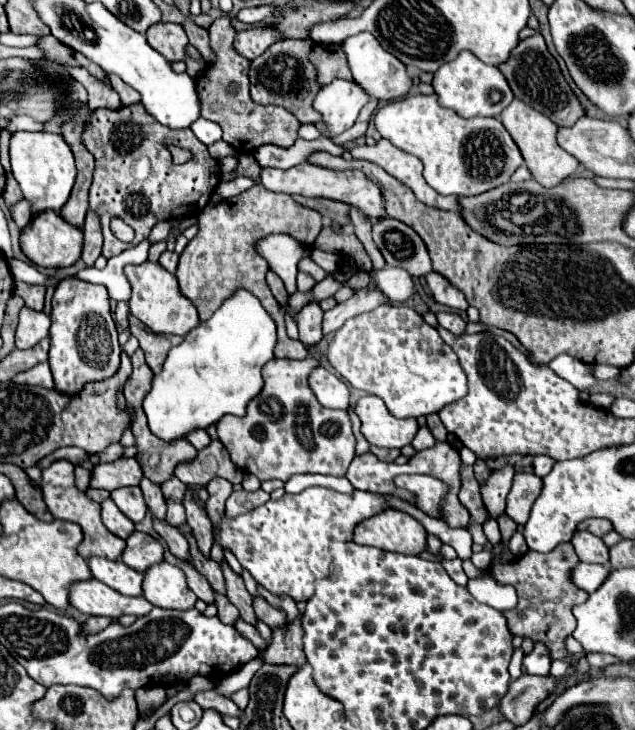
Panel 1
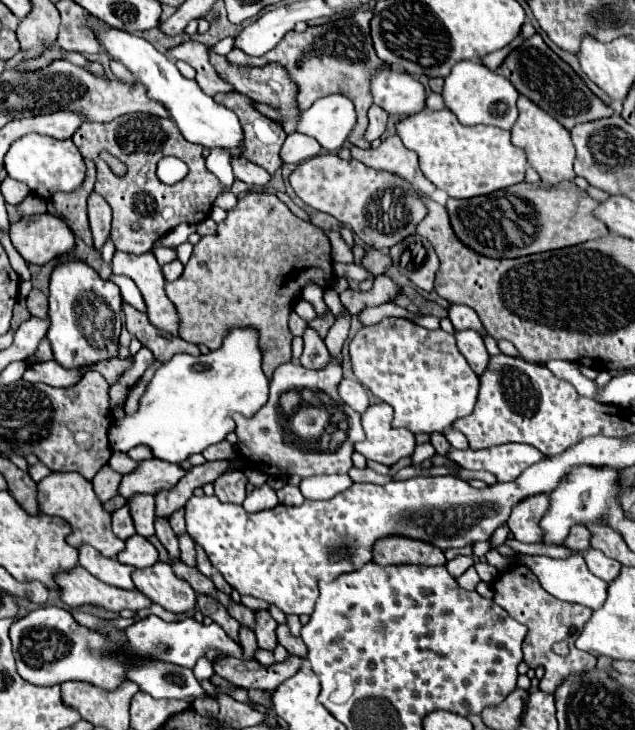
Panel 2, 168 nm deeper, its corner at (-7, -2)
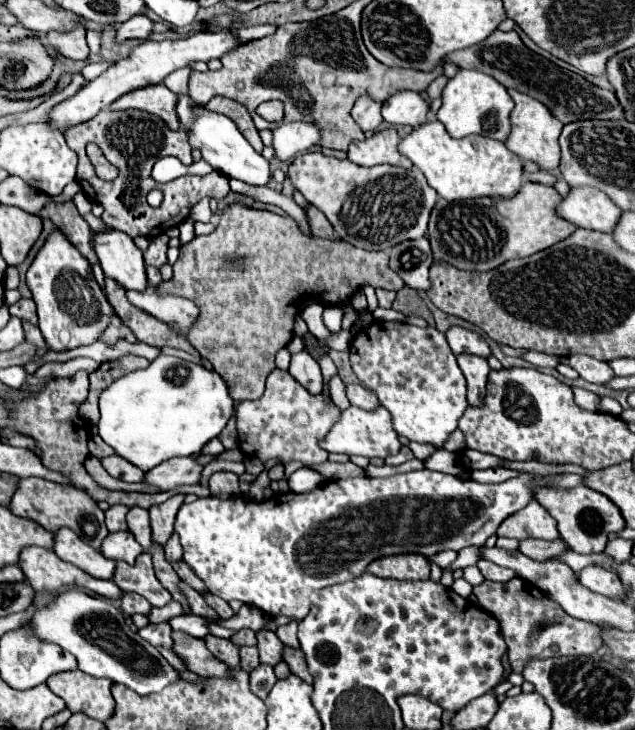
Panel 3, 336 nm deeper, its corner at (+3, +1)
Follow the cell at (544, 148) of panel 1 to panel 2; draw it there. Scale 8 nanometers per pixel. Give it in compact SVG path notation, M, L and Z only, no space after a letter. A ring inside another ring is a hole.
M526 96L518 98L518 110L520 110L520 116L512 126L512 144L526 152L528 164L540 174L542 182L558 184L562 180L574 180L576 178L572 170L574 146L570 140L570 132L556 118L552 118L548 112L544 112Z

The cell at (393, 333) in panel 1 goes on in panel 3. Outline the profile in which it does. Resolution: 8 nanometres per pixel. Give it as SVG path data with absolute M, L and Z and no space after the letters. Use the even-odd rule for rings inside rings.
M400 321L390 323L374 323L370 327L360 329L350 343L350 365L364 387L374 391L380 403L390 411L392 425L398 435L408 437L418 443L432 443L442 447L448 435L458 427L458 419L468 407L466 401L466 381L456 363L456 357L448 349L448 341L444 333L434 327L416 327Z

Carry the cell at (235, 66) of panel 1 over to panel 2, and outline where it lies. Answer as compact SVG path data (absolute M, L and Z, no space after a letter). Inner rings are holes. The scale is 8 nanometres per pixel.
M240 92L216 94L214 98L232 112L236 112L236 116L240 118L246 136L246 156L254 164L268 170L268 174L274 174L282 166L280 148L286 140L286 132L282 130L282 126L262 116L252 106L252 100Z

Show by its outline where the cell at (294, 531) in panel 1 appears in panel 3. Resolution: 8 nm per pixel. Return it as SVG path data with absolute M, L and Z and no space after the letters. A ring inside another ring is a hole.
M422 469L422 471L412 471L412 473L402 473L402 475L394 475L394 477L386 477L386 479L372 479L372 477L354 477L354 479L332 479L328 481L328 485L322 485L310 493L276 493L272 495L270 499L266 501L260 501L260 503L254 503L254 501L248 501L244 497L234 497L234 499L218 499L218 497L198 497L196 501L192 503L182 503L182 507L178 509L178 515L176 515L176 533L180 535L180 543L184 547L184 561L196 571L196 575L206 583L206 587L210 589L210 593L214 595L220 595L224 601L240 601L240 603L248 603L248 605L254 605L258 607L260 611L268 613L268 615L286 615L290 619L298 619L302 621L306 615L308 615L308 609L310 609L310 601L308 601L308 595L314 591L314 589L322 589L322 587L330 587L330 585L336 585L336 583L344 583L344 581L352 581L352 577L358 577L360 573L366 571L368 563L378 559L378 557L386 557L386 555L398 555L398 553L420 553L420 555L426 555L426 557L432 557L440 551L446 551L446 549L454 549L454 551L460 551L468 545L484 545L486 539L490 535L496 533L498 525L512 513L520 511L524 505L528 505L534 495L536 495L536 489L538 487L544 487L544 485L538 485L538 481L544 479L544 475L536 475L536 473L520 473L518 477L514 479L508 479L508 481L502 481L502 483L490 483L490 485L480 485L472 479L466 479L466 481L460 481L458 477L454 475L448 475L448 473L440 473L440 471L430 471L430 469Z

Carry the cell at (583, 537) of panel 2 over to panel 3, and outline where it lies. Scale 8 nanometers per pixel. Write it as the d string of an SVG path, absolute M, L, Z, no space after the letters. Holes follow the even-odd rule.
M524 539L524 541L520 541L518 551L528 555L528 557L532 557L532 559L544 561L544 559L550 559L550 557L556 557L556 555L564 555L568 551L568 545L564 545L562 539L556 539L556 541Z

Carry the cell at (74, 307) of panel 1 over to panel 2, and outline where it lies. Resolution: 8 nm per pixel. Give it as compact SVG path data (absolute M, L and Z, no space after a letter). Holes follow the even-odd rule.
M66 260L54 266L50 274L50 328L48 340L52 342L54 358L64 368L82 370L84 366L96 364L104 358L114 358L118 348L120 336L120 288L110 282L102 280L92 266L84 260Z

